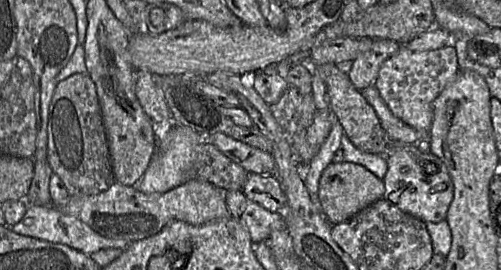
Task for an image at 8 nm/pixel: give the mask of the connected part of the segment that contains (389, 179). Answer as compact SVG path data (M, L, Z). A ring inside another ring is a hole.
M419 145L389 147L385 155L388 169L383 178L385 186L383 199L425 223L441 222L446 219L448 208L453 200L454 189L451 179L447 186L443 178L440 178L440 169L423 157L423 152L426 150L426 146Z

